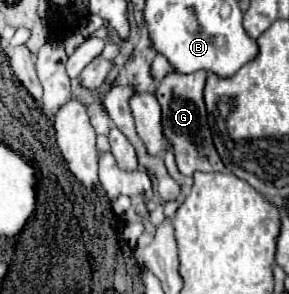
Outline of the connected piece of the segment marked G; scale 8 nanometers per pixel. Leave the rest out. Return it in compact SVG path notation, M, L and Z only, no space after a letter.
M170 72L164 80L160 80L156 88L156 98L162 106L162 134L166 138L166 144L172 146L176 166L184 176L192 176L194 172L226 170L214 148L212 132L208 128L208 116L202 96L204 82L206 82L206 72L194 72L190 76L178 76L178 72Z

